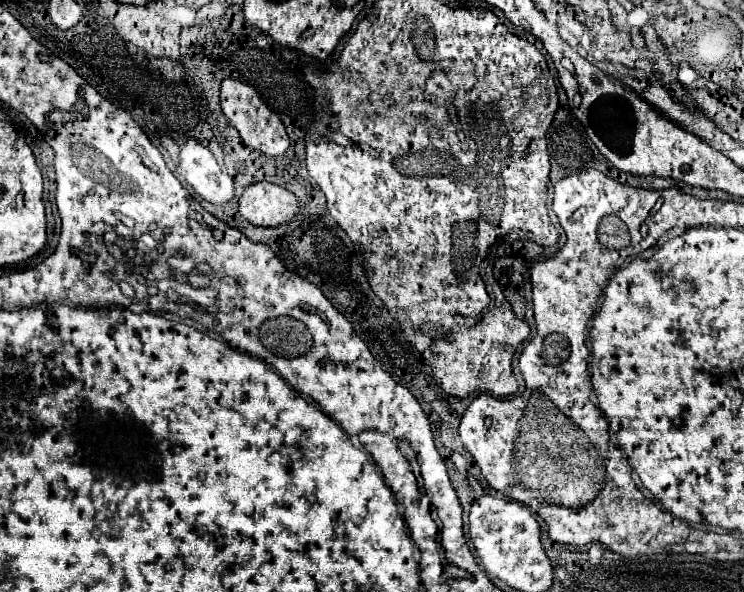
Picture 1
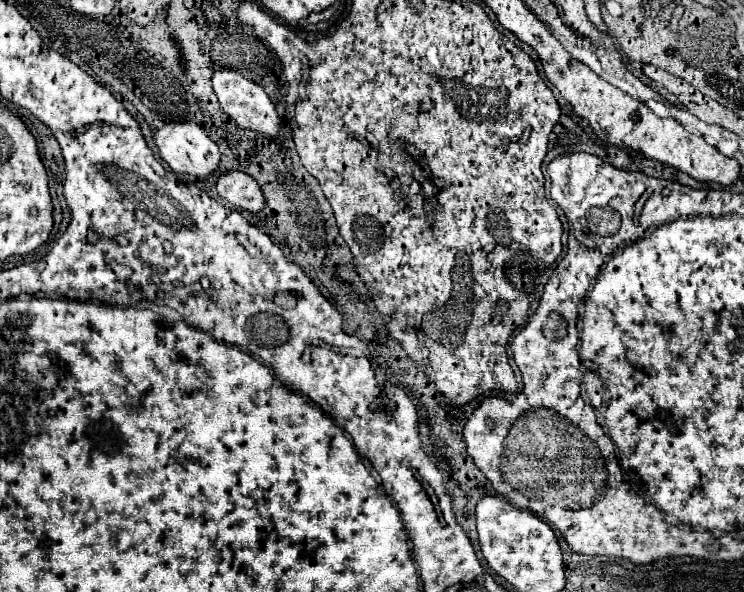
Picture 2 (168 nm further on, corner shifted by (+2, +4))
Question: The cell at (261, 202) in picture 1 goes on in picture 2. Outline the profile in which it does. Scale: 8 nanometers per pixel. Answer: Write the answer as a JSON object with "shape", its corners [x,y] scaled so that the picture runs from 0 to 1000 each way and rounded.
{"shape":[[[309,287],[309,291],[296,294],[290,304],[290,321],[306,345],[325,355],[349,358],[358,348],[349,314],[331,291]]]}

